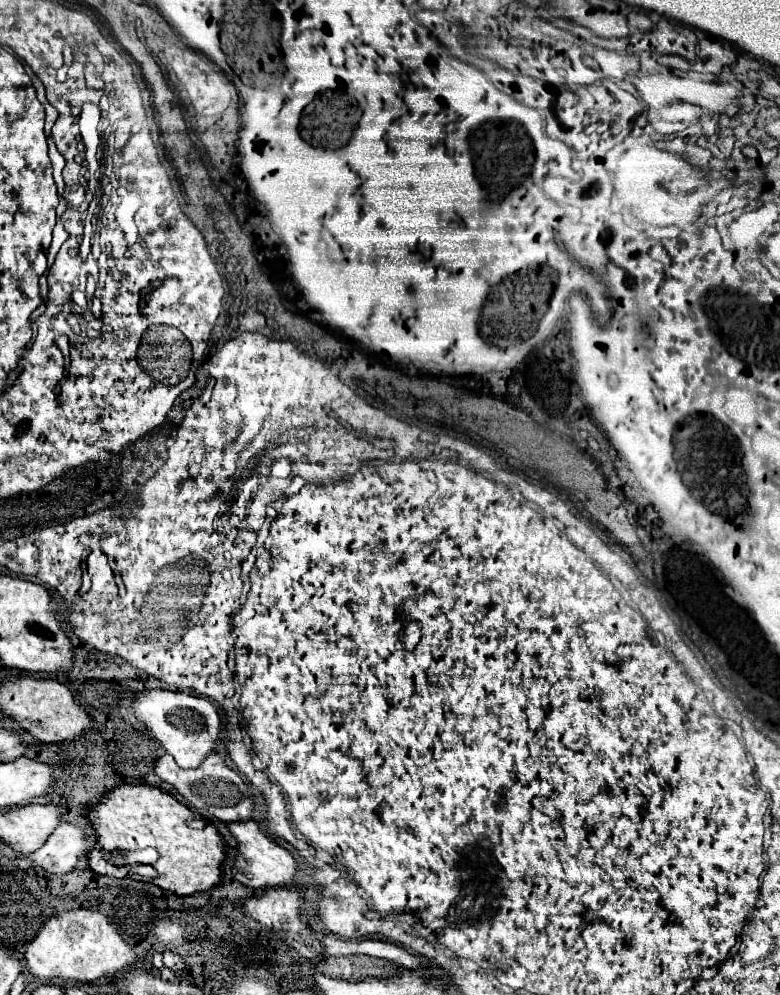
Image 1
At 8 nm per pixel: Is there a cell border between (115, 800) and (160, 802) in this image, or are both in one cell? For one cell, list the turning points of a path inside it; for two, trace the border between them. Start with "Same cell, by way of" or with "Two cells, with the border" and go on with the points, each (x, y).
Same cell, by way of (117, 795)

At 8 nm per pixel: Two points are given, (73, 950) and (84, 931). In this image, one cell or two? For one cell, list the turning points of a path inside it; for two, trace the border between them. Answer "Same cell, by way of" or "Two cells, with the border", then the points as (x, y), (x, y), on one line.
Same cell, by way of (86, 939)

